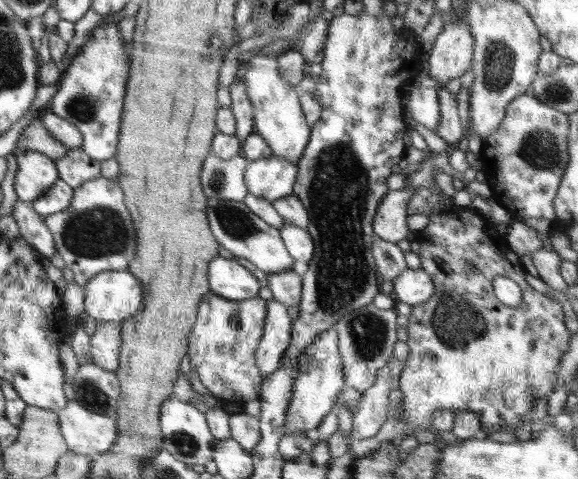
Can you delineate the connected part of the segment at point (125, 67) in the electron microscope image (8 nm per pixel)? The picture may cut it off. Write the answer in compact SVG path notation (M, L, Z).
M118 23L100 25L72 58L60 77L58 90L47 110L73 124L83 136L84 152L97 161L115 156L123 115L123 100L129 72L129 54Z

